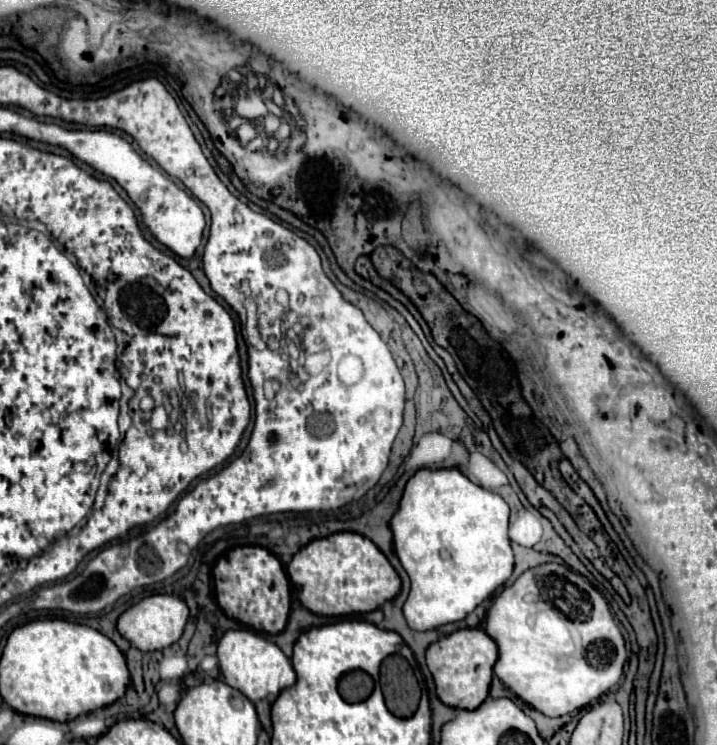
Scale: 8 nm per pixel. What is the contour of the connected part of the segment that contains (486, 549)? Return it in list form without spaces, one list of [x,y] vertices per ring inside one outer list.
[[[457,467],[419,469],[405,485],[399,509],[389,521],[395,553],[411,579],[403,615],[413,631],[429,631],[465,619],[483,599],[493,595],[513,573],[513,551],[507,537],[509,505],[501,495],[471,483]]]

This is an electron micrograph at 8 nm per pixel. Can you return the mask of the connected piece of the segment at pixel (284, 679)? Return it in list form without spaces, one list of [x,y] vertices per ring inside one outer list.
[[[247,629],[227,631],[219,639],[217,659],[219,659],[219,671],[223,675],[223,681],[233,689],[239,689],[253,703],[265,697],[277,697],[283,687],[289,687],[295,683],[295,671],[287,655],[275,643]]]

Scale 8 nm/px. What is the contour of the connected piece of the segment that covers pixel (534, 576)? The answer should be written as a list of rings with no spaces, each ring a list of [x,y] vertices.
[[[543,563],[527,569],[493,599],[485,631],[499,647],[495,675],[547,717],[587,707],[623,675],[627,649],[605,597],[567,565]]]

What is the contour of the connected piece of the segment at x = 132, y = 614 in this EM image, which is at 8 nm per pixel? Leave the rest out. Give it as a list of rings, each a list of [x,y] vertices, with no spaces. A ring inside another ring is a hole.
[[[151,595],[141,599],[139,603],[131,605],[127,611],[123,611],[117,619],[117,631],[137,649],[141,651],[155,651],[173,645],[189,619],[189,609],[183,599],[173,595]]]

